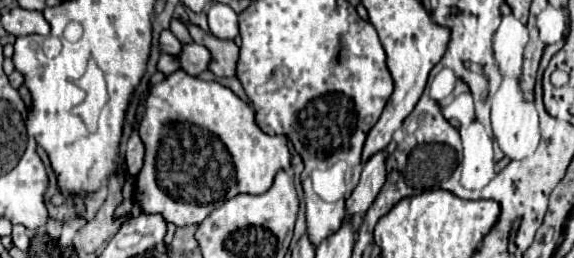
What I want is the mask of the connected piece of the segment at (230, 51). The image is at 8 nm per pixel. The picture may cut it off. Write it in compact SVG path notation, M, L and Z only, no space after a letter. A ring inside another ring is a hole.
M191 22L185 26L187 26L193 42L203 44L211 52L209 70L215 76L235 76L235 62L239 58L239 46L233 40L221 40L221 38L213 36L211 32L205 32Z

